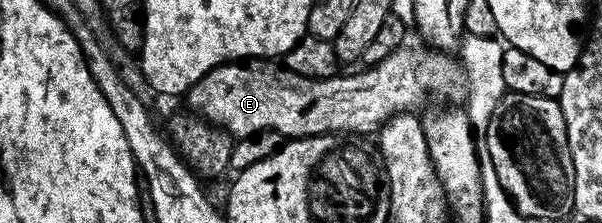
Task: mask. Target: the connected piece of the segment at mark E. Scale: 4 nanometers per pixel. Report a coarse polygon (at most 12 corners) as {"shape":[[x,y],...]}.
{"shape":[[402,45],[323,79],[221,63],[187,110],[233,140],[375,136],[419,112],[445,56]]}

